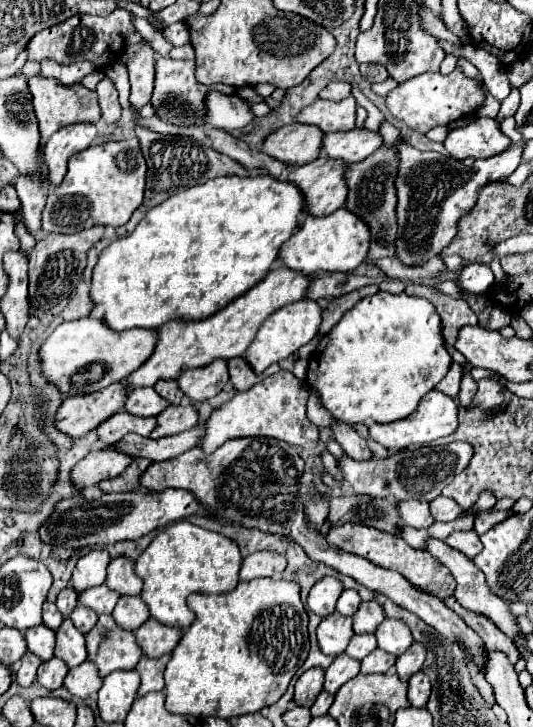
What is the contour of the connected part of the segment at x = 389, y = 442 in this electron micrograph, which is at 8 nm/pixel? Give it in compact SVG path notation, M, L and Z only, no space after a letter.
M433 389L421 399L417 413L411 413L409 417L395 421L395 423L389 423L389 425L371 425L369 433L377 443L381 443L383 447L387 447L393 453L393 451L399 451L403 447L411 445L411 443L431 443L435 439L443 439L443 437L451 435L453 431L457 431L457 425L459 425L457 413L459 413L457 399Z

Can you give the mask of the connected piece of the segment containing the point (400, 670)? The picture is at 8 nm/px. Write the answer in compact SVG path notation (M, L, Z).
M413 643L403 655L397 657L395 661L395 669L397 669L397 675L407 681L411 675L415 675L421 665L425 661L425 647L421 643Z

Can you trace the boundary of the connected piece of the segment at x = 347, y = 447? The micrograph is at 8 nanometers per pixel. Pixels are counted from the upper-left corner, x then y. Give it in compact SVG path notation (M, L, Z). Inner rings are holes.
M337 421L331 429L333 429L335 439L337 439L337 443L343 447L343 451L345 451L347 457L351 457L353 461L367 461L367 459L373 457L373 453L369 451L365 439L361 439L361 437L351 429L351 425Z

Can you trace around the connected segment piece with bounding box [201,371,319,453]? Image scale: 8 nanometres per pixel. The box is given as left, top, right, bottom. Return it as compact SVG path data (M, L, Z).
M279 371L271 377L265 377L257 385L237 393L231 401L223 403L221 407L217 407L217 411L211 413L201 447L205 449L205 453L213 453L227 439L263 435L305 449L315 449L319 445L319 427L307 419L307 399L309 389L305 381L297 379L291 371Z

